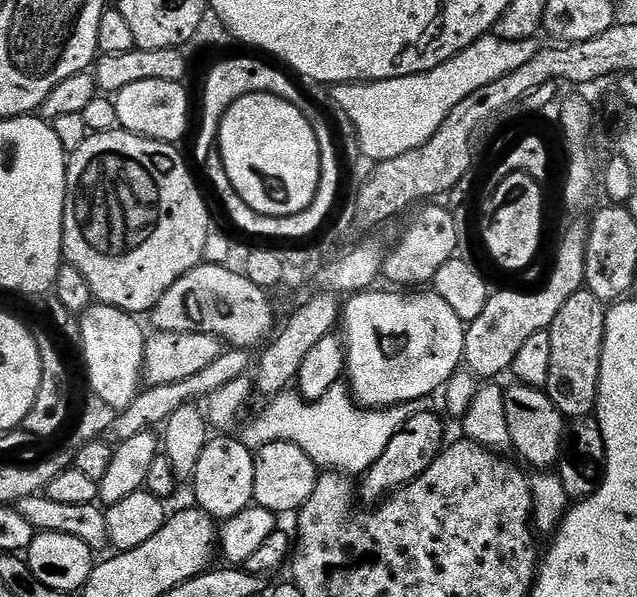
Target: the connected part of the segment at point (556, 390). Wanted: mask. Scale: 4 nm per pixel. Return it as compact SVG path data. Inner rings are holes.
M583 286L575 294L571 294L567 302L563 302L563 310L555 314L555 322L551 322L547 330L551 338L551 374L543 390L551 398L553 405L561 411L562 416L569 420L594 415L605 337L606 311L606 305Z

